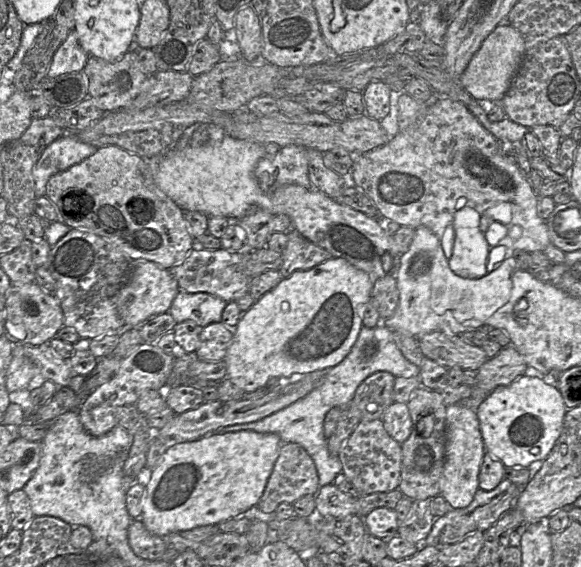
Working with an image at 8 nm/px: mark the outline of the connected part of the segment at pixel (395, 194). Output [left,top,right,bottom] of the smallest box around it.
[349,98,551,259]

